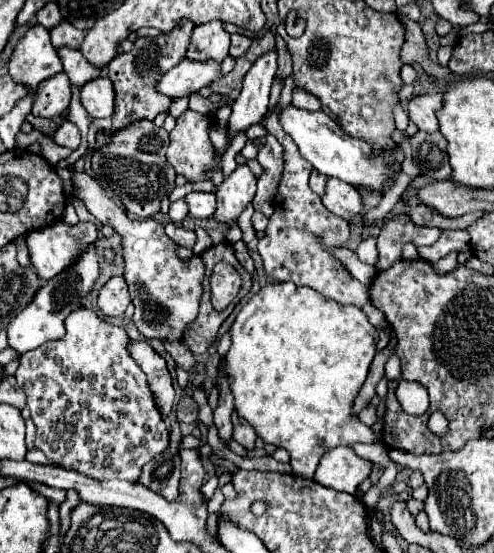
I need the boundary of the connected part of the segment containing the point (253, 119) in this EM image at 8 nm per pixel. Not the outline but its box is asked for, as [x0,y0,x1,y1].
[229,49,277,129]

